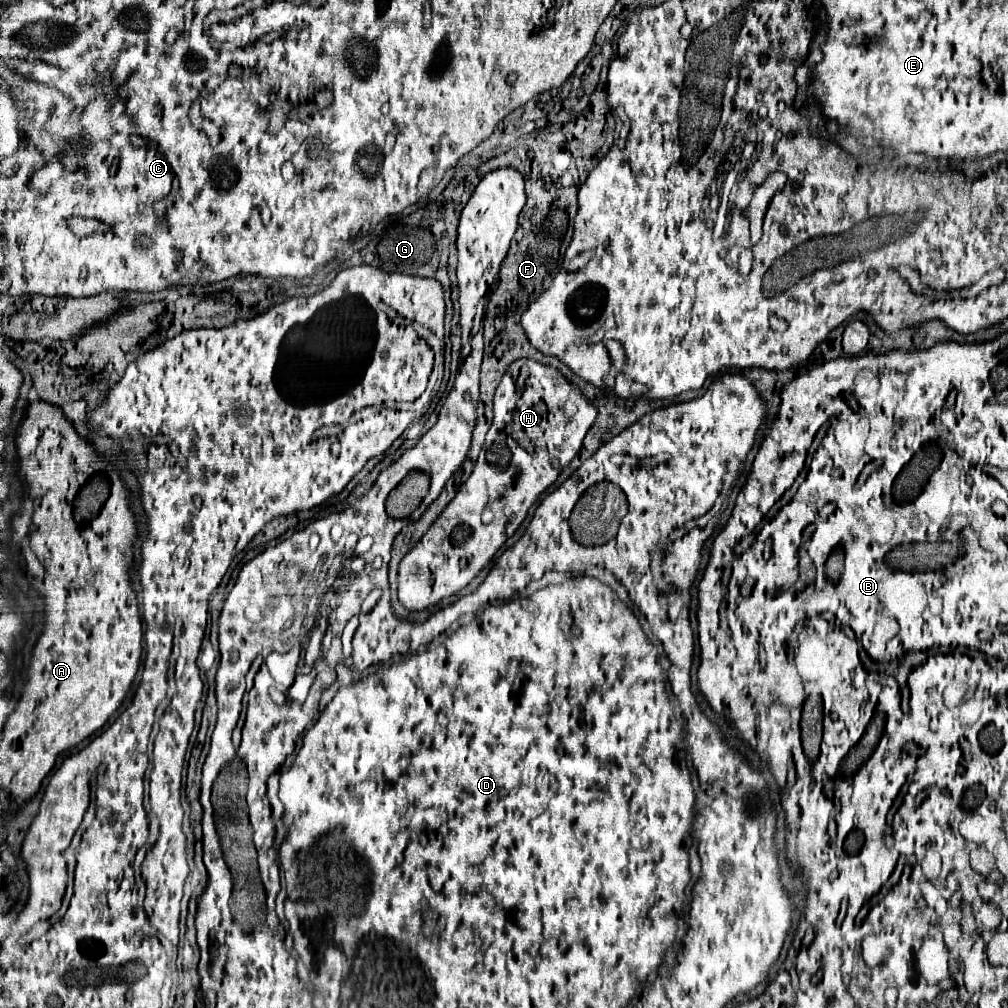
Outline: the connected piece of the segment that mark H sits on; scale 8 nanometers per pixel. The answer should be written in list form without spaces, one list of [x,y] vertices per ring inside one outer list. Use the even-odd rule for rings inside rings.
[[[521,358],[509,366],[495,392],[493,404],[493,426],[487,432],[485,444],[471,476],[463,482],[455,498],[431,524],[419,544],[415,544],[415,548],[407,552],[399,564],[399,600],[407,610],[423,610],[465,588],[493,558],[493,554],[505,544],[505,540],[515,534],[535,500],[559,478],[567,464],[579,454],[587,430],[597,420],[597,408],[575,384],[571,384],[559,370],[527,358]]]

